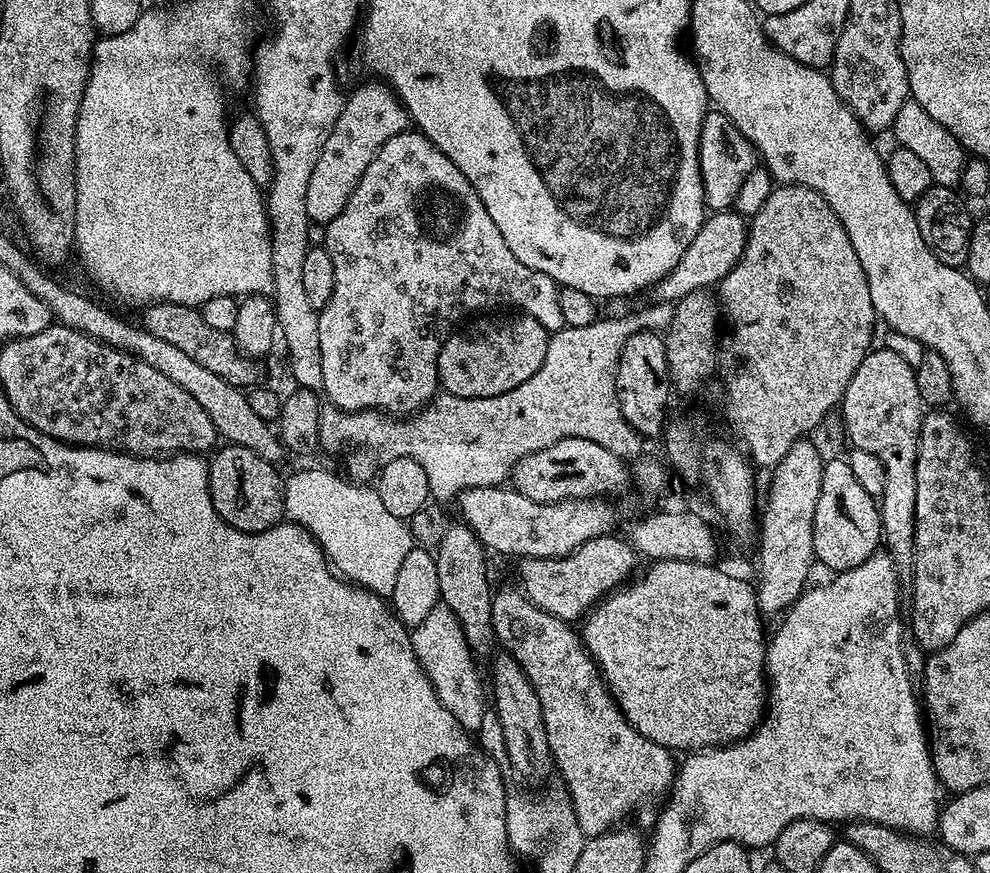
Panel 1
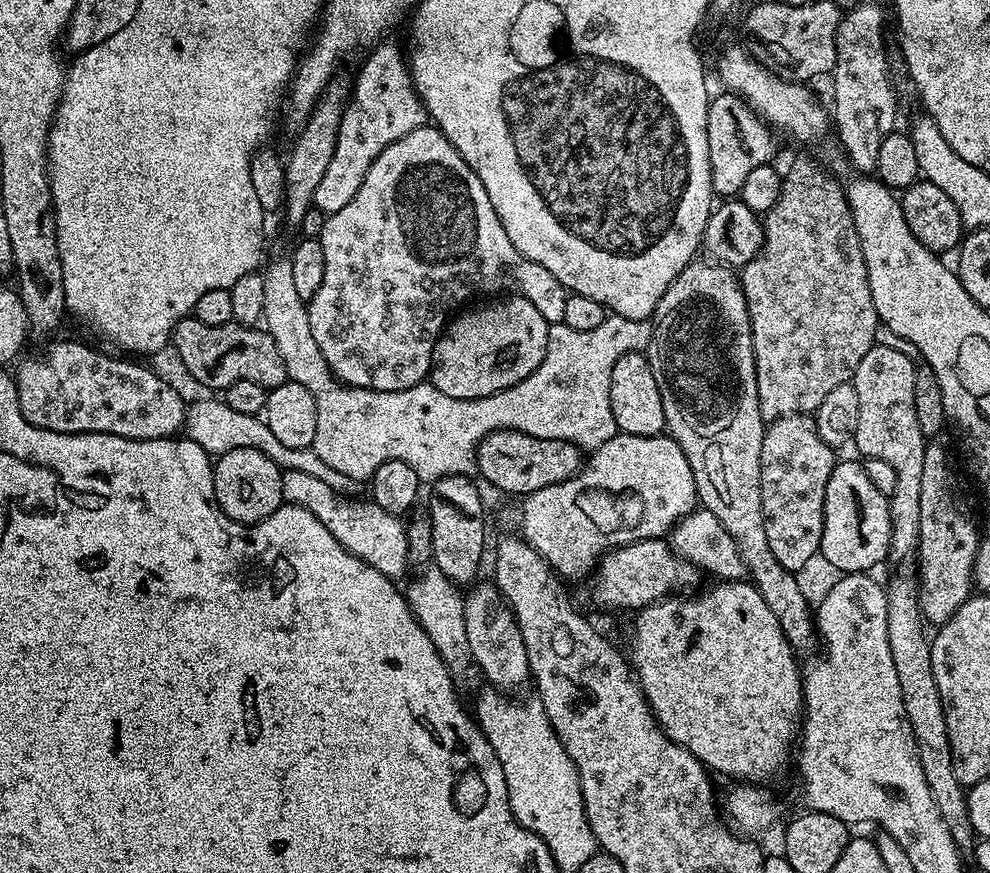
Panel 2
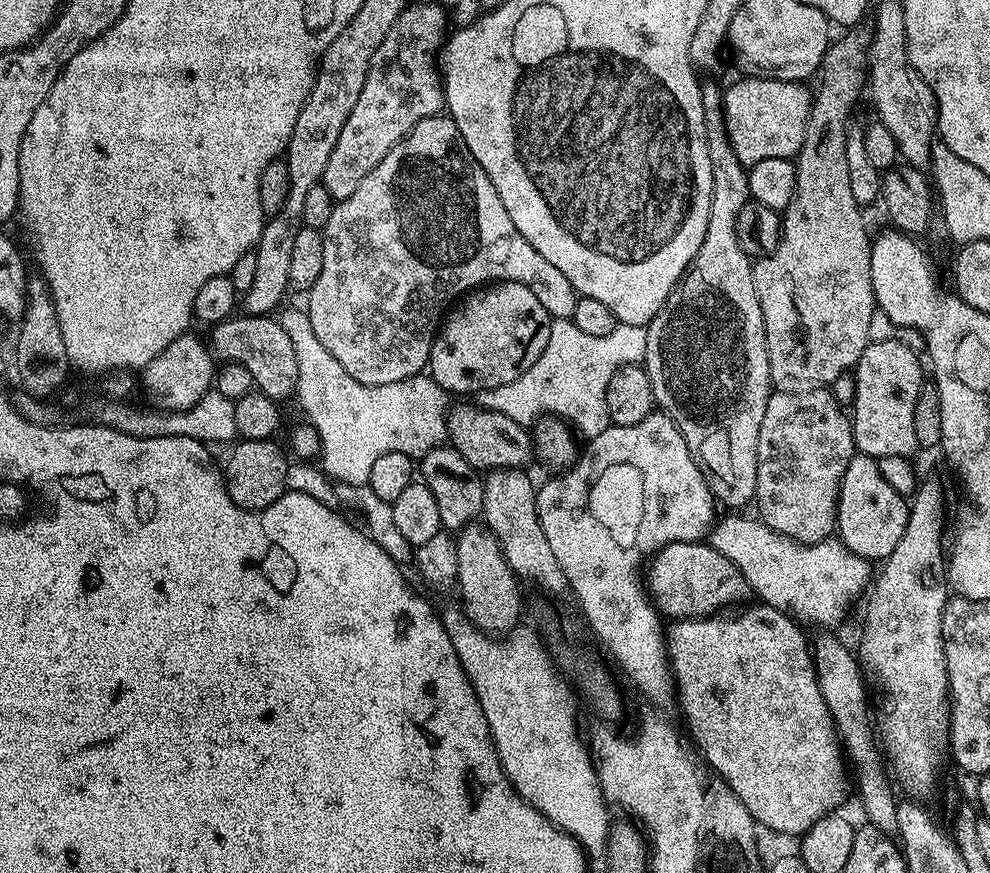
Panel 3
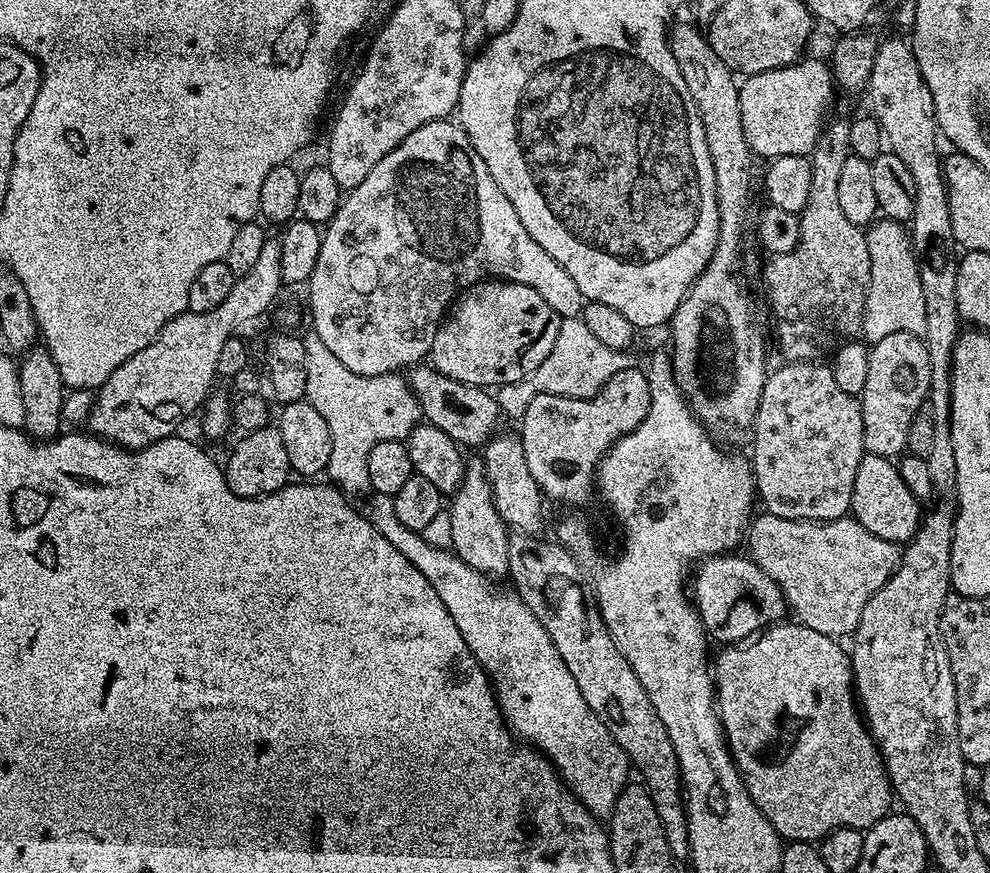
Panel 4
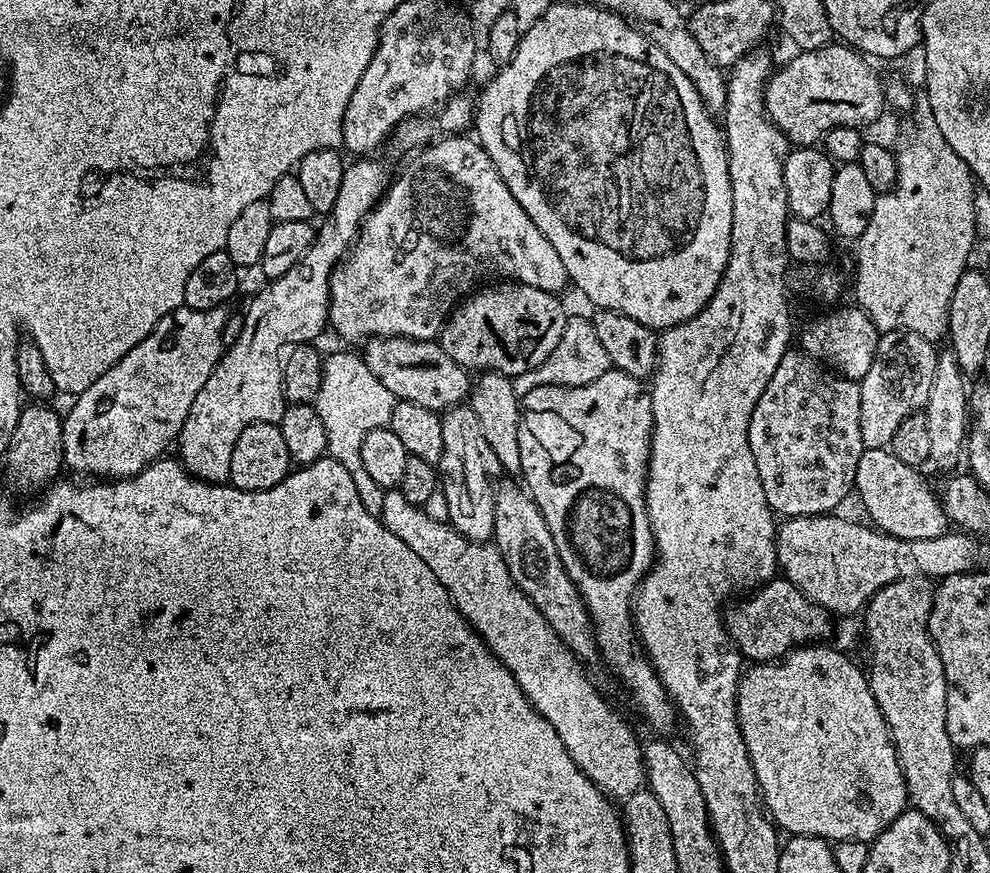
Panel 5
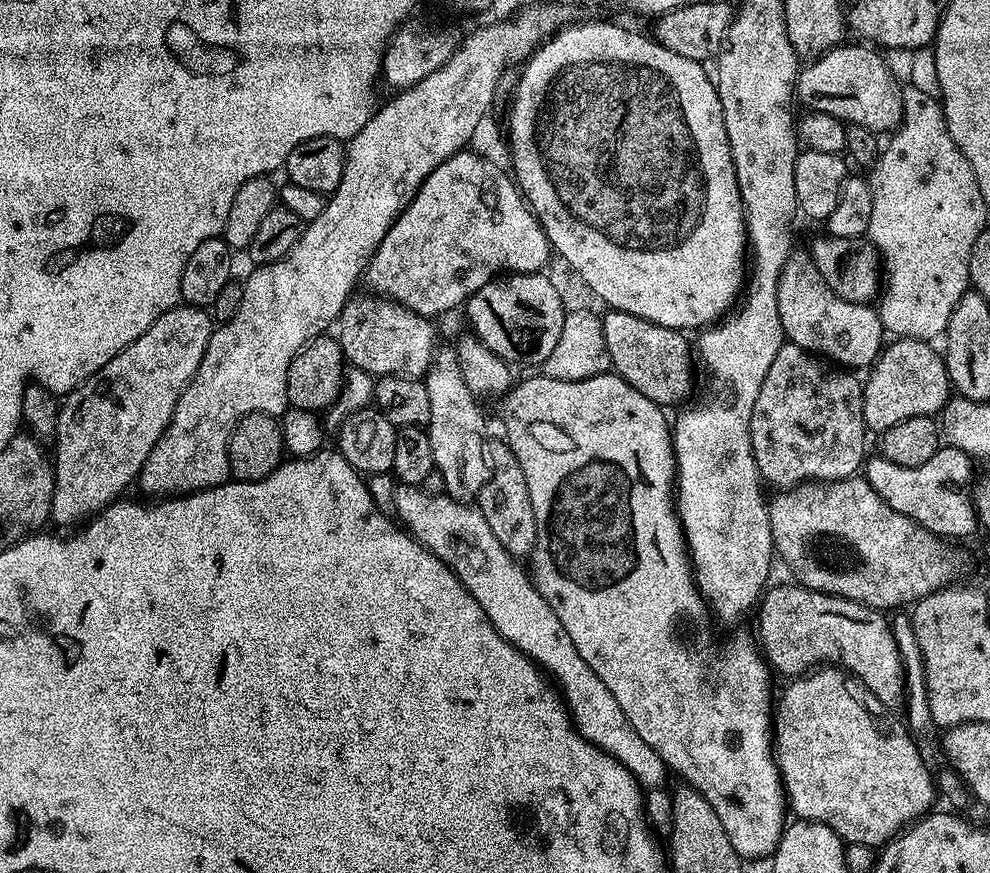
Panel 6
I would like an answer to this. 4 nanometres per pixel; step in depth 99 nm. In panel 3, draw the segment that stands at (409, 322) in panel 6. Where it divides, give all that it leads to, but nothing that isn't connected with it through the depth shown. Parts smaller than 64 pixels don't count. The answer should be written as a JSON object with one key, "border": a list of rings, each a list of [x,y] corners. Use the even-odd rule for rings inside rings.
{"border":[[[472,404],[453,407],[446,416],[446,434],[451,447],[459,450],[472,468],[487,474],[497,470],[520,470],[528,466],[524,464],[533,463],[534,440],[525,425],[514,422],[514,418],[506,418],[506,414]]]}

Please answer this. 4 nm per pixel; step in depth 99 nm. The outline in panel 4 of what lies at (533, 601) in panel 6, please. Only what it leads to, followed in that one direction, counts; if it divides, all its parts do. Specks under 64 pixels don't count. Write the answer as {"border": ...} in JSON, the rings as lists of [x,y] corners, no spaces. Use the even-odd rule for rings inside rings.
{"border":[[[372,492],[363,505],[362,515],[386,538],[386,542],[403,554],[415,568],[422,572],[426,582],[434,586],[434,594],[442,600],[442,606],[454,618],[454,626],[458,626],[458,634],[462,634],[462,642],[474,654],[474,658],[484,667],[491,683],[492,690],[496,694],[496,705],[500,707],[500,713],[504,716],[504,722],[508,725],[513,736],[519,738],[525,745],[531,746],[537,752],[548,757],[556,769],[559,777],[564,782],[565,788],[584,805],[584,809],[597,818],[608,818],[614,810],[615,802],[625,785],[629,783],[630,765],[628,755],[614,742],[610,730],[586,706],[586,698],[582,698],[582,690],[578,690],[578,682],[574,682],[574,674],[566,670],[566,662],[554,650],[554,642],[550,642],[550,634],[542,630],[542,622],[530,614],[526,602],[515,590],[503,592],[495,588],[489,577],[483,576],[478,570],[474,570],[462,558],[451,550],[435,548],[430,542],[424,540],[423,535],[415,532],[402,524],[394,510],[393,497]]]}

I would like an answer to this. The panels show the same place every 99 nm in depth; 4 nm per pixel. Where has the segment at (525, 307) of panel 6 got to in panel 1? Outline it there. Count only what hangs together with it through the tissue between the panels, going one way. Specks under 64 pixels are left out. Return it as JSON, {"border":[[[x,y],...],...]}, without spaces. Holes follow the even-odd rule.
{"border":[[[508,314],[505,320],[484,320],[473,328],[463,328],[453,331],[438,354],[438,384],[449,396],[494,398],[506,394],[506,390],[522,386],[546,358],[550,334],[533,316]]]}

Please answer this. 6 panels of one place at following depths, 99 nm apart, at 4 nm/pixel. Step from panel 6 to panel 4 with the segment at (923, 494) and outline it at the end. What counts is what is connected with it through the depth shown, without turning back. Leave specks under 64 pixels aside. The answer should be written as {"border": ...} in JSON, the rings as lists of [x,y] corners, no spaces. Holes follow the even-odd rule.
{"border":[[[865,454],[862,462],[858,462],[858,474],[854,474],[850,512],[870,534],[883,540],[907,542],[920,528],[922,504],[910,494],[899,467],[889,457]]]}

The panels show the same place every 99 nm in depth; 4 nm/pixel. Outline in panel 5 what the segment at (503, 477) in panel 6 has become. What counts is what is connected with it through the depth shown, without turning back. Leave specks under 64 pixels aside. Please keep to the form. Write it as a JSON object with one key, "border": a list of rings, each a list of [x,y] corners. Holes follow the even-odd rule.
{"border":[[[504,478],[496,485],[496,501],[494,502],[494,546],[502,554],[506,562],[506,570],[510,570],[510,578],[538,606],[538,614],[550,622],[554,634],[562,638],[562,642],[582,662],[597,659],[596,633],[592,630],[592,620],[588,617],[588,607],[578,594],[570,574],[566,574],[564,564],[558,558],[554,538],[550,534],[550,526],[546,526],[546,518],[538,510],[532,497],[515,479]]]}

